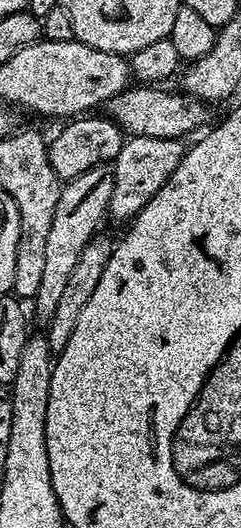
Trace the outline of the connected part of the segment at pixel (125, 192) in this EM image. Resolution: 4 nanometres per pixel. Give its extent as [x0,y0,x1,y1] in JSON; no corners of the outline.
[108,136,187,223]

